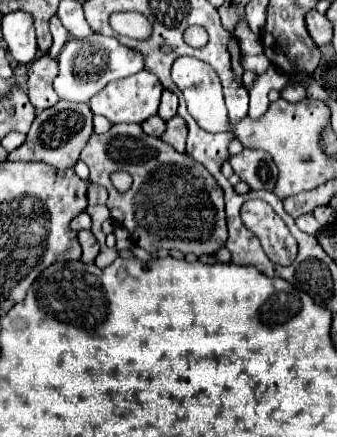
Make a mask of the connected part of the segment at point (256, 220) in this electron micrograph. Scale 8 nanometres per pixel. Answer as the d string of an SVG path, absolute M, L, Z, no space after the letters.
M251 199L241 207L241 219L249 231L253 231L268 258L277 265L289 265L295 261L297 243L284 221L269 203Z

